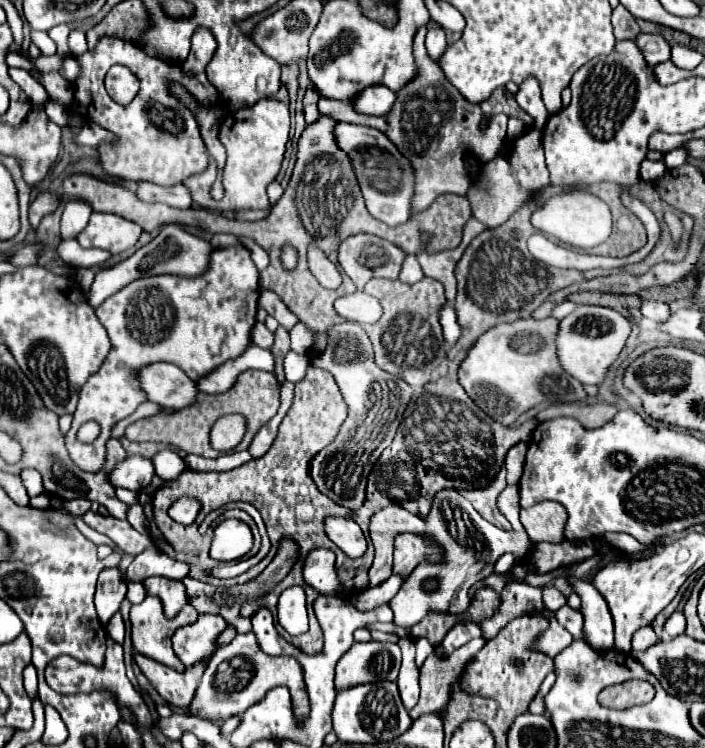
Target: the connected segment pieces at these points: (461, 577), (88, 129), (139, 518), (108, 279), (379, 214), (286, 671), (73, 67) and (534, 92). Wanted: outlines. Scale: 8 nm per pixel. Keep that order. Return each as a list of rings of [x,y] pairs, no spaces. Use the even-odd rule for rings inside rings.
[[[443,489],[435,495],[431,511],[425,519],[407,509],[381,509],[371,519],[369,535],[375,545],[375,559],[369,569],[369,587],[383,583],[391,575],[393,539],[399,533],[417,533],[427,541],[433,541],[433,545],[437,545],[443,555],[441,561],[421,561],[393,597],[391,607],[395,611],[395,623],[401,627],[411,627],[429,613],[449,613],[455,617],[467,615],[467,611],[471,609],[469,589],[483,577],[491,575],[493,563],[503,553],[512,553],[517,561],[523,561],[531,552],[533,545],[531,541],[528,542],[529,535],[527,543],[519,543],[511,532],[491,525],[473,509],[473,505],[459,491]],[[427,577],[441,577],[441,589],[427,593],[423,589],[423,581]]]
[[[85,123],[85,127],[75,135],[73,143],[75,145],[89,145],[89,147],[97,147],[101,141],[111,139],[111,133],[105,131],[103,127],[95,125],[95,123]]]
[[[135,503],[135,505],[129,505],[129,517],[127,517],[127,521],[131,523],[131,527],[133,529],[147,529],[147,525],[149,525],[149,521],[147,521],[147,517],[143,515],[143,507],[139,505],[139,503]]]
[[[165,225],[151,243],[137,249],[131,257],[127,257],[125,261],[113,265],[113,267],[99,269],[95,275],[95,281],[91,285],[91,291],[87,293],[87,303],[91,307],[99,307],[107,297],[117,293],[125,283],[141,279],[141,277],[151,277],[151,275],[161,275],[161,273],[173,273],[173,275],[183,275],[183,277],[201,275],[203,269],[207,269],[211,249],[213,247],[207,241],[203,241],[197,235],[187,233],[179,225]],[[179,259],[183,259],[183,261],[179,261]]]
[[[337,123],[333,135],[337,145],[351,159],[367,211],[389,227],[403,225],[409,217],[409,197],[413,195],[413,171],[409,169],[409,161],[405,161],[397,147],[393,147],[393,143],[385,135],[377,133],[377,129]]]
[[[255,633],[235,635],[235,639],[223,645],[207,665],[201,685],[193,697],[189,709],[203,719],[221,717],[221,723],[233,715],[243,715],[255,701],[259,701],[271,687],[287,685],[293,702],[293,711],[298,719],[309,715],[305,701],[305,687],[301,685],[301,667],[293,657],[271,657],[257,645]]]
[[[69,56],[64,59],[60,69],[60,73],[63,77],[73,82],[77,78],[77,75],[79,75],[79,71],[81,71],[81,67],[79,67],[75,57]]]
[[[527,77],[521,85],[519,85],[519,91],[515,95],[519,107],[523,111],[527,111],[533,119],[535,119],[535,127],[537,129],[543,129],[543,125],[547,123],[549,119],[549,113],[543,105],[543,99],[541,99],[541,89],[539,89],[539,81],[533,79],[533,77]]]

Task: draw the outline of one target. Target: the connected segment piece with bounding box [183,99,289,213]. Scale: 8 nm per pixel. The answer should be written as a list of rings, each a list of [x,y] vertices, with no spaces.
[[[261,99],[257,105],[231,111],[223,117],[223,123],[219,127],[219,141],[227,149],[227,165],[223,169],[223,187],[225,187],[225,199],[213,201],[209,195],[209,189],[213,185],[213,171],[215,163],[207,167],[205,173],[191,175],[185,179],[185,187],[191,193],[191,199],[195,205],[211,211],[249,211],[249,209],[269,209],[267,199],[267,185],[277,177],[285,153],[285,145],[289,139],[289,107],[275,99]]]

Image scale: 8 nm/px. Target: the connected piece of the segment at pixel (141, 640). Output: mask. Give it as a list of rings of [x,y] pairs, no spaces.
[[[149,595],[143,603],[139,605],[133,605],[131,607],[131,639],[133,639],[133,649],[145,657],[151,657],[153,661],[159,661],[163,665],[169,665],[171,669],[183,673],[185,671],[185,665],[177,659],[177,655],[173,653],[173,647],[171,647],[171,637],[173,633],[183,627],[183,625],[191,625],[197,621],[197,611],[193,607],[183,607],[173,619],[165,617],[165,611],[163,611],[163,603],[159,597],[155,595]]]

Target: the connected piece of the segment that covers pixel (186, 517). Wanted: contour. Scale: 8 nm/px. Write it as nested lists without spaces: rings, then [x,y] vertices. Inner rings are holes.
[[[181,497],[181,499],[177,499],[177,501],[171,505],[169,515],[171,515],[171,519],[175,519],[177,523],[191,525],[191,523],[195,523],[199,511],[201,511],[201,503],[199,503],[195,497]]]

